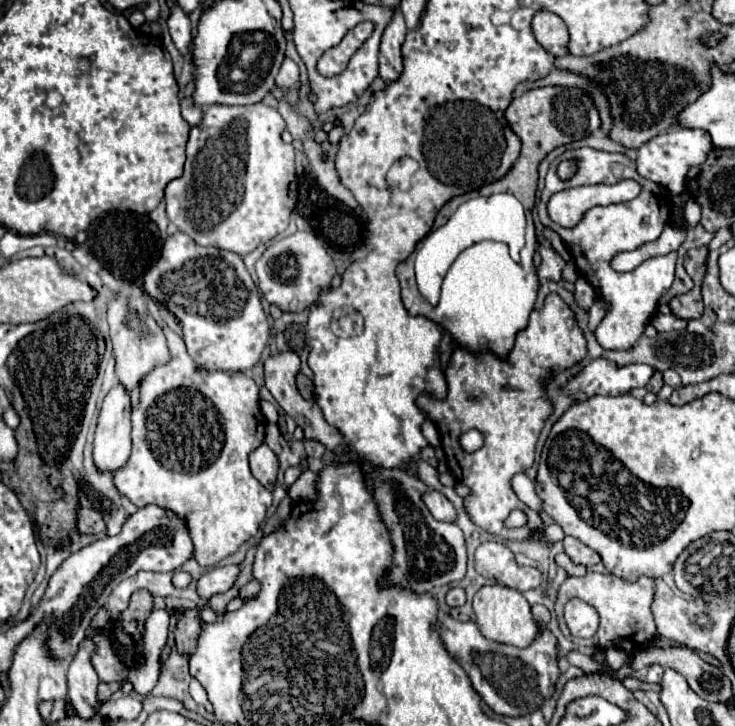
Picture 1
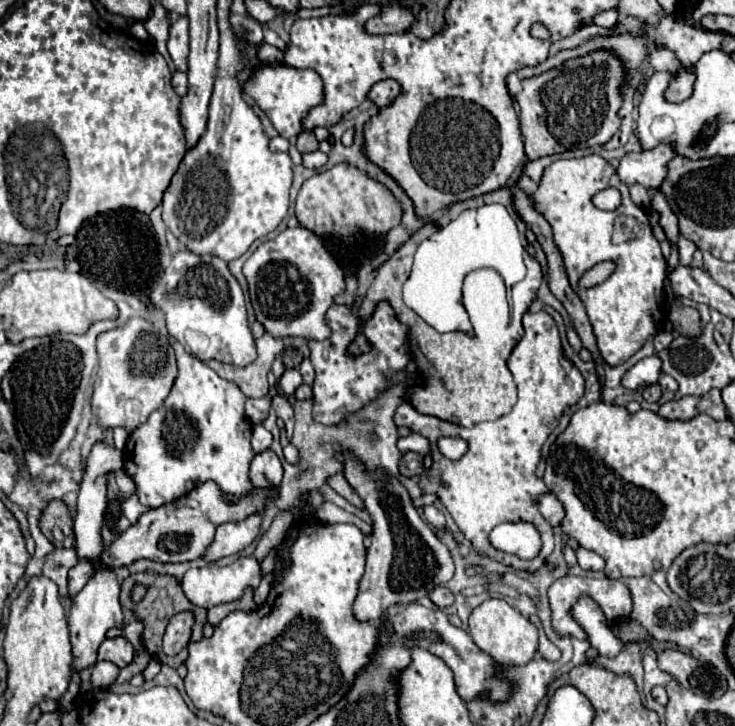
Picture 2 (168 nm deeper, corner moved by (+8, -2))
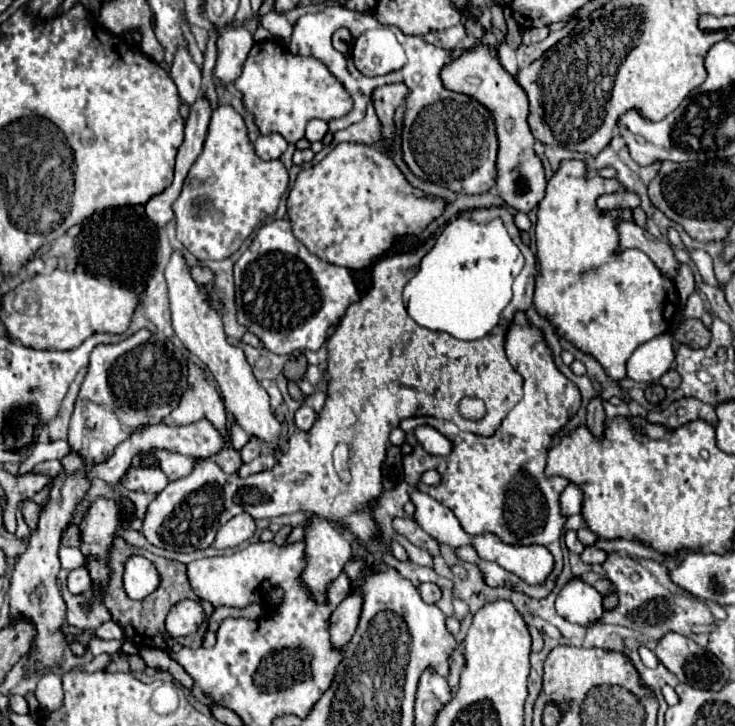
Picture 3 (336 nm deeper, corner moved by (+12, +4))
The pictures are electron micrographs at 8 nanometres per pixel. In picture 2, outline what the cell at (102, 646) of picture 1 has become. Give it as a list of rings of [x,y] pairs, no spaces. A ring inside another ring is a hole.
[[[96,662],[92,668],[92,686],[96,690],[106,690],[114,684],[120,668],[112,662]]]

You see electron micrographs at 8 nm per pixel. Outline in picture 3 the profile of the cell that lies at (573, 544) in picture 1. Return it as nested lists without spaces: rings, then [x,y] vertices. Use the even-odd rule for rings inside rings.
[[[586,546],[586,550],[582,552],[582,562],[586,564],[602,564],[606,560],[606,552],[596,548],[596,546]]]

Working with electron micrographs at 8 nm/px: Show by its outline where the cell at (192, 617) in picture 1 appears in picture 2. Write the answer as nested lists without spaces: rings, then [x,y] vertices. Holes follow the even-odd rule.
[[[144,572],[144,574],[132,574],[130,578],[126,578],[122,582],[122,592],[120,592],[120,604],[122,608],[130,608],[136,612],[136,616],[144,622],[144,646],[148,650],[148,654],[156,660],[160,660],[162,664],[168,664],[172,668],[178,668],[180,664],[184,664],[184,660],[188,658],[188,650],[184,648],[178,656],[166,656],[162,652],[162,636],[164,636],[164,630],[166,630],[166,624],[168,620],[174,616],[174,612],[184,612],[184,610],[190,610],[194,612],[194,618],[196,618],[196,624],[194,624],[194,630],[192,630],[192,642],[198,642],[202,638],[202,626],[206,622],[206,610],[204,608],[198,608],[194,606],[192,602],[188,602],[188,598],[184,596],[180,584],[170,578],[170,576],[156,576],[152,572]],[[138,584],[144,584],[148,588],[146,596],[140,600],[140,602],[132,602],[132,590],[138,586]]]

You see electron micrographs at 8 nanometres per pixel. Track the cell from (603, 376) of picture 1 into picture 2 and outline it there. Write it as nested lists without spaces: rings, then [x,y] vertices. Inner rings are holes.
[[[648,356],[642,358],[640,362],[636,362],[622,378],[622,386],[628,390],[642,390],[644,386],[650,386],[654,382],[658,382],[660,376],[660,358]]]

